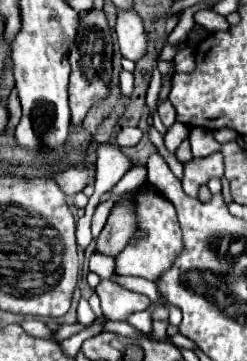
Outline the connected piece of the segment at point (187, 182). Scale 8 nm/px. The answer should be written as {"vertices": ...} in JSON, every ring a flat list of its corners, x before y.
{"vertices":[[220,152,208,158,194,158,188,164,184,164,182,189,188,196,196,198,198,188,202,184,208,184,210,178,222,178,222,176,224,176,224,158]]}

